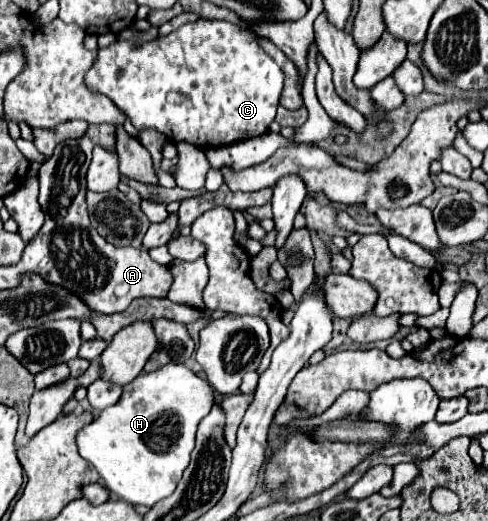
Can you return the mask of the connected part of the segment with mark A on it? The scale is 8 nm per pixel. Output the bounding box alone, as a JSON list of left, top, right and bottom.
[22,125,174,315]

